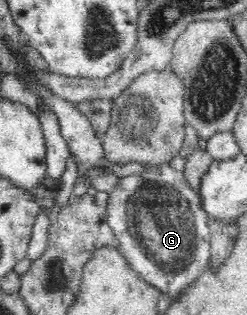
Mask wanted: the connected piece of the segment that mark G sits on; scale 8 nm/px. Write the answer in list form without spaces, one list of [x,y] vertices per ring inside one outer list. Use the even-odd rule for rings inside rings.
[[[161,165],[157,171],[122,177],[120,184],[109,194],[105,208],[108,217],[106,221],[113,228],[118,248],[129,265],[145,281],[160,289],[163,294],[168,294],[171,299],[207,265],[211,255],[208,213],[202,208],[200,195],[193,191],[181,172],[168,165]]]

